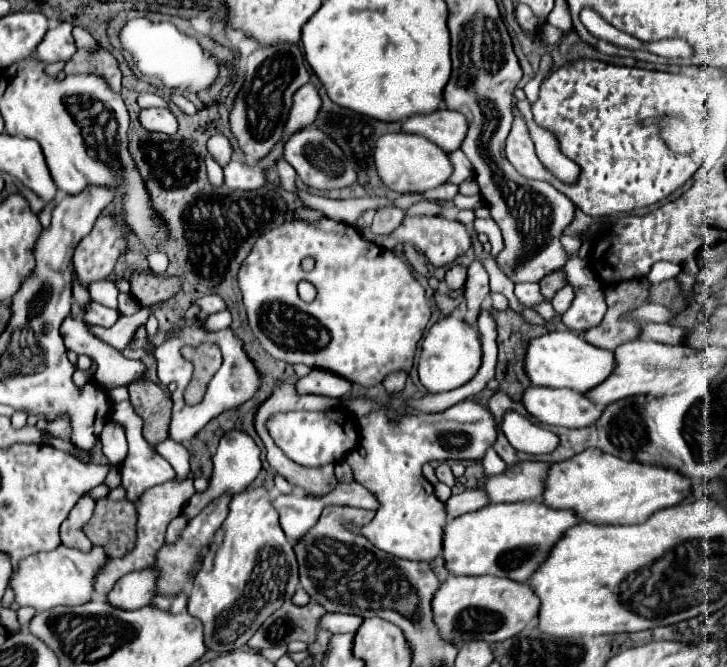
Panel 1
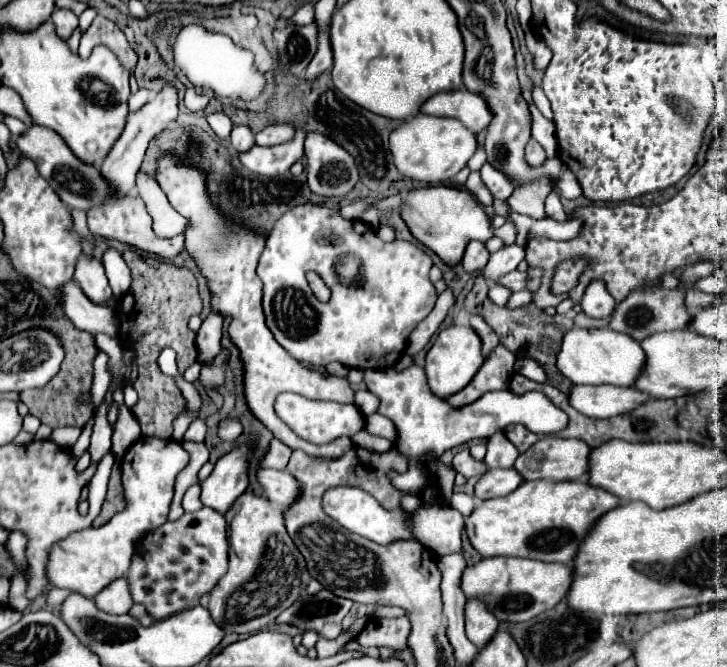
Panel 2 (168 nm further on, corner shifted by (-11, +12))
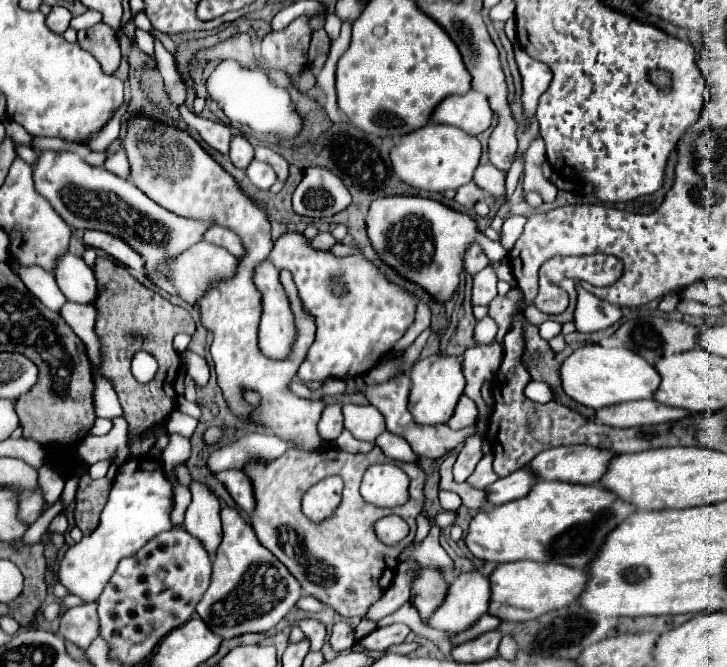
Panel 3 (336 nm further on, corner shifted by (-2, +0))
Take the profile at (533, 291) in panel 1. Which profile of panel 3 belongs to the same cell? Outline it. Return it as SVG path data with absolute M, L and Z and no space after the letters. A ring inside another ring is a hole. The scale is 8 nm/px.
M491 266L483 268L473 276L473 304L489 306L489 302L497 296L497 276Z

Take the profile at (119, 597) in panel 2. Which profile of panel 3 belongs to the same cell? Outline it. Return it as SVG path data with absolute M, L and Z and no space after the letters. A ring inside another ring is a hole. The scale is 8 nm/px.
M87 602L65 610L59 624L59 634L73 644L87 648L99 636L99 616L95 612L97 602Z

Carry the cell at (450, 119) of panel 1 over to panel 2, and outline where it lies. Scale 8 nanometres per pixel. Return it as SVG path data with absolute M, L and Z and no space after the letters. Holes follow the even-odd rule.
M466 88L440 92L432 96L430 100L424 102L422 112L434 114L434 116L456 118L476 134L484 130L492 120L492 112L486 100L474 92L468 92Z

